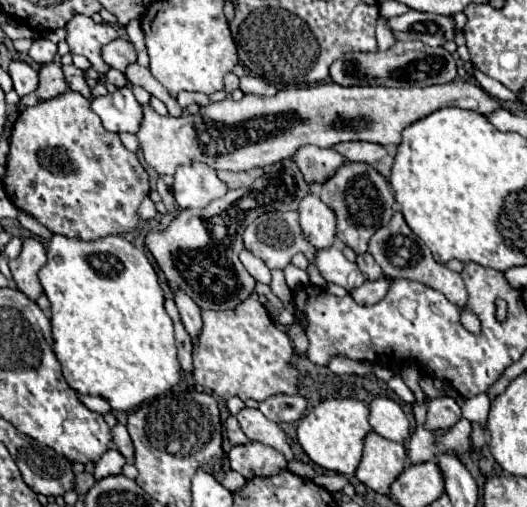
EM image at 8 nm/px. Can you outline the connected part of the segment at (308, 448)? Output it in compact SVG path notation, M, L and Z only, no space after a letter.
M325 400L319 406L315 406L307 416L299 420L297 426L297 440L305 454L319 464L325 470L333 470L345 476L353 476L363 450L363 438L367 432L371 432L371 426L367 422L369 408L367 404L359 400Z

